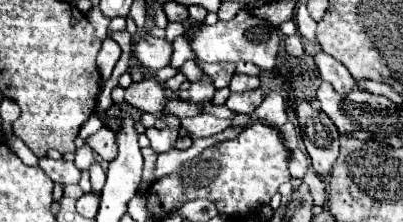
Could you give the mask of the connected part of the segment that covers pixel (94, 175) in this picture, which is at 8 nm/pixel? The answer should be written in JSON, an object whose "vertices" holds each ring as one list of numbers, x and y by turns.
{"vertices":[[95,163,89,173,91,173,93,191,95,191,95,193,101,193,101,189,103,189,103,185,105,185,105,171,103,171,103,167,101,167,99,163]]}

